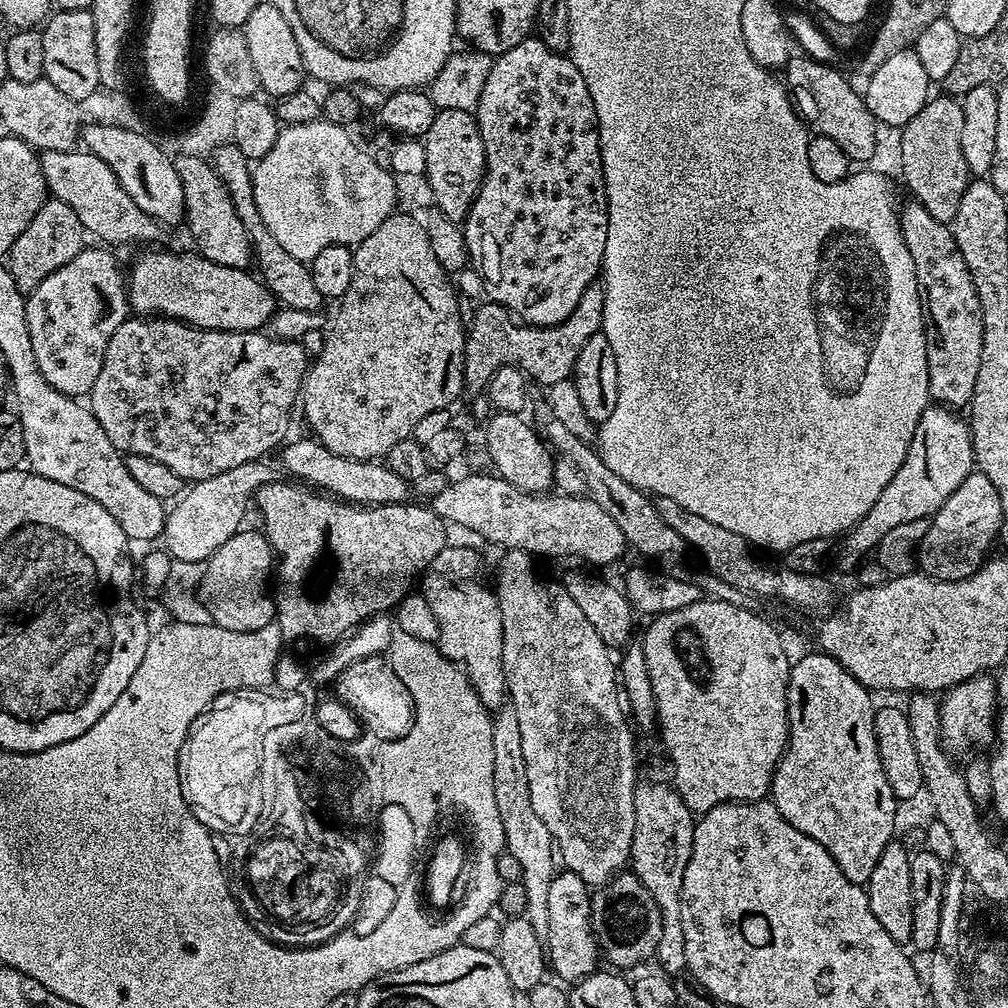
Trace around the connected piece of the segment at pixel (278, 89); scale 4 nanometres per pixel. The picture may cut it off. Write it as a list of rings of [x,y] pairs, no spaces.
[[[270,2],[254,6],[250,18],[246,18],[242,25],[242,31],[250,50],[250,62],[254,62],[254,74],[258,74],[258,82],[265,93],[268,91],[273,98],[279,98],[299,92],[305,87],[306,69],[302,50],[298,50],[298,38],[294,38],[294,30],[278,6]]]

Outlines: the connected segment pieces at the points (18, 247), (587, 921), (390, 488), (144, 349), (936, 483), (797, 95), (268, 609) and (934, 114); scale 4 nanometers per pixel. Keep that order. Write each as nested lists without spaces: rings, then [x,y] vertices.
[[[49,198],[44,205],[30,218],[30,226],[18,234],[14,246],[10,246],[6,263],[18,290],[22,293],[32,292],[54,270],[66,266],[70,258],[74,258],[86,247],[86,233],[82,222],[78,222],[78,214],[66,202]]]
[[[560,870],[553,875],[550,882],[548,908],[550,926],[546,937],[546,960],[556,971],[555,979],[560,982],[575,982],[597,971],[602,953],[596,945],[596,933],[592,930],[592,898],[590,885],[578,874]]]
[[[315,438],[285,443],[279,453],[284,468],[297,481],[327,494],[341,502],[357,506],[379,506],[382,504],[403,504],[409,499],[409,481],[404,480],[387,463],[374,460],[355,460],[334,454]]]
[[[129,318],[124,320],[122,326],[118,326],[118,330],[112,332],[112,337],[106,346],[104,357],[102,358],[102,370],[98,370],[98,378],[94,378],[94,386],[90,393],[90,407],[94,418],[98,418],[98,426],[102,426],[102,430],[106,430],[106,438],[110,438],[110,442],[121,454],[141,456],[142,458],[154,458],[154,462],[162,462],[162,466],[170,466],[170,470],[174,470],[174,474],[178,474],[186,482],[213,478],[214,475],[223,474],[228,470],[234,470],[236,466],[241,466],[243,463],[267,457],[268,455],[266,454],[271,448],[277,447],[276,449],[279,449],[281,445],[285,443],[286,437],[284,437],[284,435],[288,432],[288,412],[284,407],[286,407],[295,396],[297,399],[297,397],[301,395],[304,386],[304,377],[307,376],[310,367],[310,353],[305,350],[303,343],[295,340],[278,340],[268,334],[263,336],[264,334],[265,333],[260,330],[254,332],[219,332],[218,330],[210,330],[209,328],[194,328],[190,324],[182,323],[181,320],[170,320],[167,318]]]
[[[947,406],[926,407],[914,430],[912,444],[908,447],[908,453],[902,466],[898,466],[898,470],[894,474],[894,478],[890,478],[886,490],[882,490],[882,494],[878,494],[878,502],[874,502],[874,506],[870,506],[868,513],[843,537],[845,540],[844,549],[840,552],[841,566],[855,569],[867,557],[864,555],[867,552],[869,555],[875,550],[878,542],[882,542],[882,537],[889,530],[894,530],[894,526],[902,526],[902,522],[914,522],[932,517],[944,505],[946,498],[950,498],[950,494],[954,494],[954,490],[958,490],[958,486],[962,486],[964,479],[973,471],[972,434],[969,421],[963,415],[960,417],[960,414]]]
[[[796,54],[786,65],[786,87],[796,111],[815,135],[831,138],[835,144],[842,146],[849,161],[871,161],[878,145],[878,122],[870,114],[863,95],[852,89],[851,82],[839,70],[839,67]]]
[[[239,530],[226,542],[214,550],[204,564],[204,577],[200,583],[200,601],[210,610],[212,623],[226,630],[253,632],[262,630],[262,626],[273,623],[276,614],[276,601],[270,595],[270,577],[274,572],[274,553],[272,544],[263,531],[246,532]]]
[[[947,94],[929,99],[928,103],[910,118],[910,122],[903,127],[901,140],[898,143],[902,154],[900,167],[908,188],[912,191],[911,199],[922,205],[938,222],[951,225],[954,214],[958,214],[958,202],[962,202],[962,194],[968,189],[970,173],[966,166],[966,158],[962,158],[962,106],[960,100]]]

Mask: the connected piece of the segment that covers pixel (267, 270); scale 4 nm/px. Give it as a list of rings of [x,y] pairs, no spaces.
[[[229,142],[216,149],[214,167],[234,202],[234,210],[238,210],[238,218],[242,226],[246,226],[246,234],[252,240],[254,268],[259,279],[263,280],[265,286],[271,290],[272,295],[283,307],[319,313],[325,307],[326,301],[322,294],[318,294],[318,286],[314,286],[311,267],[303,260],[290,258],[290,254],[286,254],[286,250],[282,250],[281,244],[274,239],[274,234],[266,230],[266,222],[262,222],[262,214],[258,214],[258,206],[254,202],[250,161],[244,157],[242,150],[236,148],[235,143]]]

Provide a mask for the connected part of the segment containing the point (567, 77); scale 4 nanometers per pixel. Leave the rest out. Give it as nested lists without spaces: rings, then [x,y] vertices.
[[[529,38],[518,42],[510,50],[493,59],[490,74],[482,89],[481,98],[474,111],[476,125],[482,134],[484,147],[484,181],[480,184],[480,193],[472,199],[467,218],[462,222],[464,241],[468,247],[471,267],[480,271],[485,280],[484,292],[493,304],[501,304],[513,317],[525,324],[535,324],[538,328],[549,328],[562,323],[578,306],[582,294],[591,284],[597,283],[604,267],[606,250],[606,230],[608,229],[608,197],[604,194],[604,171],[600,168],[600,130],[596,122],[594,102],[578,66],[565,53],[555,52],[546,47],[539,38]]]

